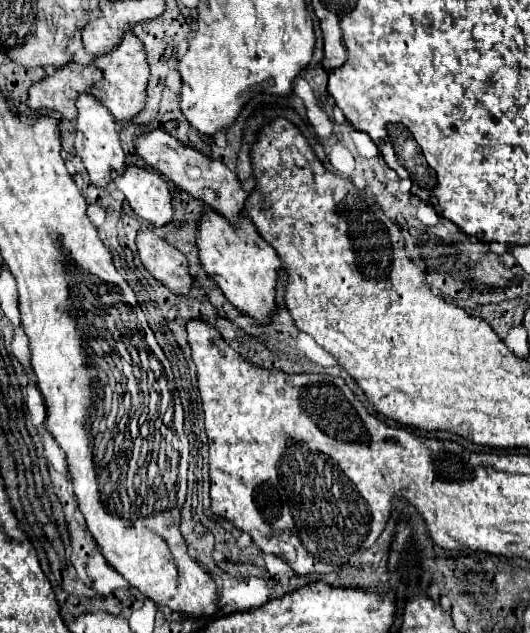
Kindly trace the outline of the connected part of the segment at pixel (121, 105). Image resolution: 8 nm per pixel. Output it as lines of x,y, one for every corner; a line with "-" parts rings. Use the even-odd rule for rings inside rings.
126,32
120,40
120,44
114,48
114,52
106,52
102,56
92,58
92,64
96,64
102,70
102,80
96,82
90,92
112,112
116,120
132,120
146,102
146,82
148,82
148,64
146,64
146,54
142,42
132,34

